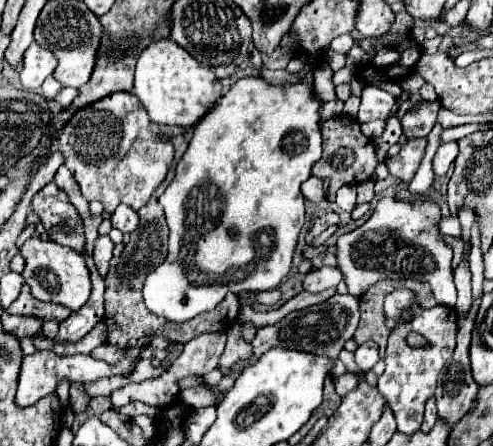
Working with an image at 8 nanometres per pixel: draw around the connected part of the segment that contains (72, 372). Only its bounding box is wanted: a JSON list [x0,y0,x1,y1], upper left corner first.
[16,349,142,407]

